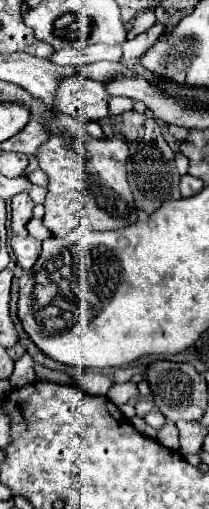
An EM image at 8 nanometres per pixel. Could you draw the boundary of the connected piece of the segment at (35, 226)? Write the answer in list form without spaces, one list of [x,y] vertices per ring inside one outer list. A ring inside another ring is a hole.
[[[31,218],[29,224],[27,224],[27,230],[29,230],[29,234],[31,234],[33,238],[37,238],[37,240],[45,240],[45,238],[51,236],[51,232],[43,226],[42,219]]]

